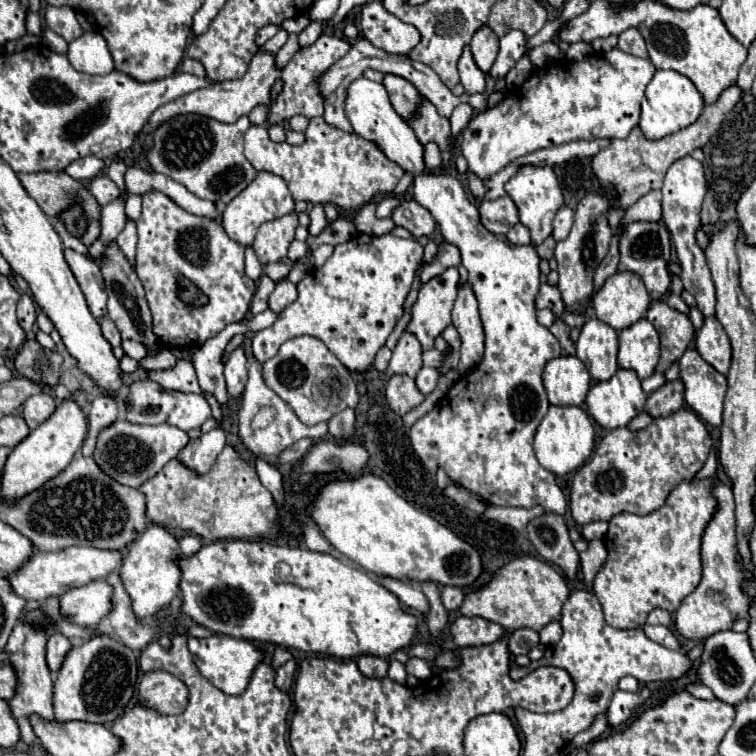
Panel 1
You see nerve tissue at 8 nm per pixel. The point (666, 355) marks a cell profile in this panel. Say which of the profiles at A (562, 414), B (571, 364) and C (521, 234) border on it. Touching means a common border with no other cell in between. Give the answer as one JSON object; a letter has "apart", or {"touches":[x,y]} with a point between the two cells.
{"A":"apart","B":"apart","C":"apart"}

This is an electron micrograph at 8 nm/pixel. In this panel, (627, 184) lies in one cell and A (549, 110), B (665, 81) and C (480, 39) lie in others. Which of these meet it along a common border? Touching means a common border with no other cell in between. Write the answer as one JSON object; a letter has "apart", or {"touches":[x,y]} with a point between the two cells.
{"A":{"touches":[627,135]},"B":{"touches":[672,132]},"C":"apart"}

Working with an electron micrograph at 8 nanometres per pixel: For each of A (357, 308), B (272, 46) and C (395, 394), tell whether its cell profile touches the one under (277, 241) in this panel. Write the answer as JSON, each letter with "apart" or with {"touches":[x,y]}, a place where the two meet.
{"A":"apart","B":"apart","C":"apart"}

